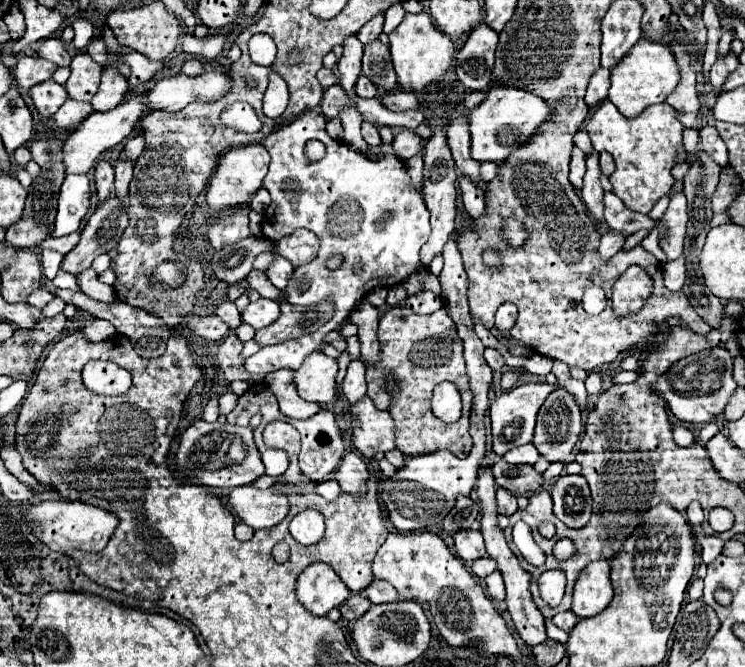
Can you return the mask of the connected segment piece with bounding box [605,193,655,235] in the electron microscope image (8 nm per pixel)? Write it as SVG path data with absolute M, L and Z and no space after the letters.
M605 193L605 221L613 231L631 235L639 229L653 229L655 221L651 221L647 215L633 213L631 209L625 209L625 203L617 199L613 193Z

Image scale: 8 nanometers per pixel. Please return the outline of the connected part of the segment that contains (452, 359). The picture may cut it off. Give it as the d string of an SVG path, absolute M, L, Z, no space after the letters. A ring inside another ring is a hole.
M391 307L379 319L379 361L375 365L367 365L365 381L367 381L367 397L373 399L377 409L389 409L395 425L397 425L397 449L403 455L425 455L439 449L447 449L457 457L467 457L471 451L471 435L469 435L469 411L473 393L469 389L469 377L465 373L463 361L463 345L457 337L453 319L445 309L439 309L431 315L411 313L407 307ZM393 373L399 381L397 393L389 399L385 393L385 377ZM451 381L457 385L463 399L463 415L457 423L443 423L431 413L431 391L437 383Z

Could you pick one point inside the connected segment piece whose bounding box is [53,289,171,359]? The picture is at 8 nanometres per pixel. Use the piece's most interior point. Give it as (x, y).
(149, 334)

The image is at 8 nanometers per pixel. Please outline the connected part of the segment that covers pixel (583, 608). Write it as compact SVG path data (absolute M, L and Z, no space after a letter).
M595 561L589 563L575 581L573 607L571 611L579 617L593 617L601 613L613 599L613 587L609 579L609 563Z

